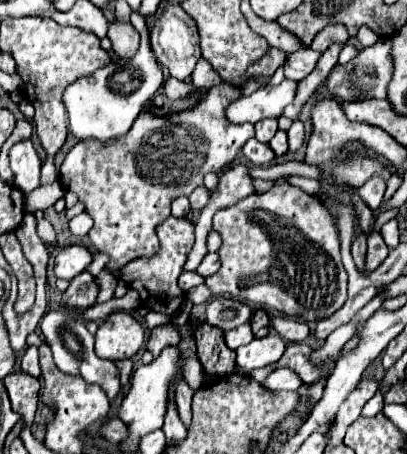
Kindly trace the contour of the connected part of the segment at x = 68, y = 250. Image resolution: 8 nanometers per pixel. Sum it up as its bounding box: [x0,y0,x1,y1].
[54,244,92,280]

